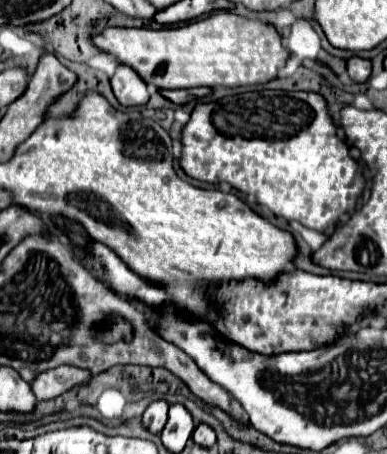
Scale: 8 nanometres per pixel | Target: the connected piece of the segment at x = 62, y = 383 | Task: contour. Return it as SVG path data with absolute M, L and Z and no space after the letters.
M59 365L55 369L47 369L47 371L39 373L31 381L31 389L39 401L53 399L53 397L61 395L63 391L71 389L73 385L85 383L89 377L91 377L91 373L85 369L79 369L73 365Z

